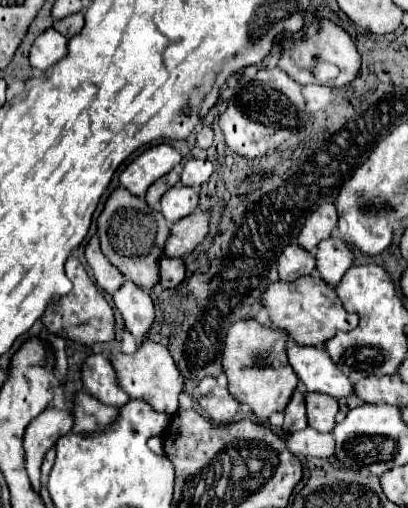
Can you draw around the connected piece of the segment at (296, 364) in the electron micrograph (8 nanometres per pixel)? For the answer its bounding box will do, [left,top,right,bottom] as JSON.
[287,345,353,399]

